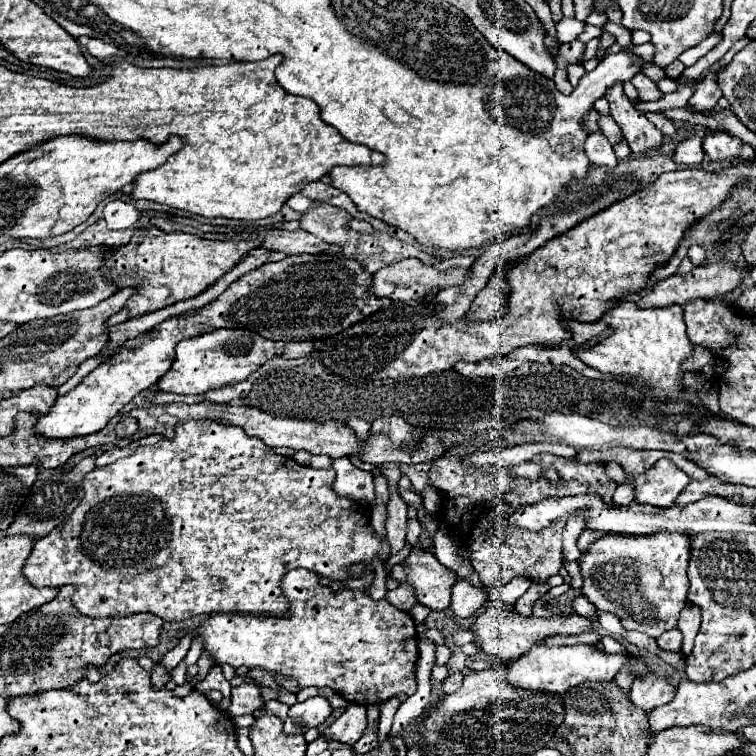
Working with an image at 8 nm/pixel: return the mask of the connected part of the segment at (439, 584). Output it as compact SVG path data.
M410 552L404 562L408 584L416 590L416 600L430 610L444 612L450 608L452 584L458 576L454 570L442 566L432 552Z

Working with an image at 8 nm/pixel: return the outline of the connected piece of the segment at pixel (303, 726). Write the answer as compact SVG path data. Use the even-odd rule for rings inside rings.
M316 696L306 702L298 702L290 708L284 722L286 734L306 734L310 728L318 728L332 714L332 706L326 698Z

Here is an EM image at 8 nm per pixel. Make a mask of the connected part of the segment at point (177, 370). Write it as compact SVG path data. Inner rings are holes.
M212 330L204 336L182 340L176 348L176 360L166 376L156 384L158 390L176 394L204 394L224 384L242 382L248 374L258 370L266 360L276 356L272 340L262 338L252 330Z

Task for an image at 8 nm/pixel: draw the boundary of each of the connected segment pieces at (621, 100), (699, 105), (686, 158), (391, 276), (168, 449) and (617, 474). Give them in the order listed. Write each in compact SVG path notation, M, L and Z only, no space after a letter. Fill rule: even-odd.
M622 82L608 88L604 98L610 104L610 116L620 126L622 136L630 144L632 152L646 152L648 148L656 148L662 144L662 132L656 130L656 126L646 116L634 110L632 102L622 90Z
M712 72L696 86L692 98L686 104L686 110L690 110L690 112L708 112L716 106L720 96L722 96L722 92L716 86L716 72Z
M690 136L676 146L674 162L682 166L696 166L704 160L704 150L702 150L702 138L700 136Z
M408 258L408 260L396 262L396 264L388 264L382 270L378 270L374 274L374 278L372 278L374 280L372 292L376 296L380 296L380 298L384 296L384 298L390 298L390 300L396 300L396 302L404 302L404 304L420 302L434 288L448 288L448 286L462 284L466 280L468 272L470 272L470 268L448 268L444 272L438 272L434 266L426 266L420 260Z
M208 418L202 420L186 420L184 424L176 426L176 438L174 440L162 440L154 446L138 446L134 454L128 458L116 460L110 466L96 468L84 478L84 498L78 504L78 508L70 514L70 518L52 530L48 536L40 538L30 552L26 564L24 564L24 576L36 586L66 586L72 584L76 586L74 594L74 604L76 608L90 618L106 618L106 616L132 616L140 612L152 612L160 616L166 622L182 622L188 620L196 614L214 614L214 612L250 612L250 614L260 614L260 612L274 612L278 616L288 612L288 600L280 588L280 580L288 570L294 568L306 568L314 572L320 578L330 578L330 580L348 580L354 578L350 574L350 568L354 564L364 564L366 570L374 570L370 562L374 558L382 560L384 564L390 558L390 544L384 538L378 538L374 528L370 526L370 506L356 504L356 500L348 500L344 496L336 496L332 492L332 480L336 478L336 472L332 468L328 470L316 470L310 466L300 466L292 458L284 458L274 454L260 438L250 438L244 434L242 428L238 426L228 426L220 424Z
M608 462L608 464L604 464L604 468L606 468L606 474L614 480L614 482L624 482L624 478L626 478L626 472L620 468L620 464L616 464L616 462Z

